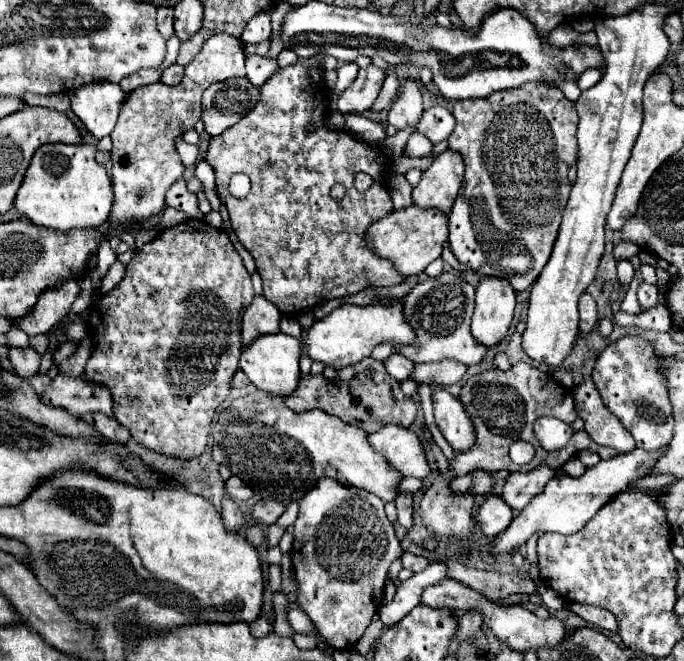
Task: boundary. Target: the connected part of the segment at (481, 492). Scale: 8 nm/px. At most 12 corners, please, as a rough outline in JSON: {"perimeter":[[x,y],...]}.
{"perimeter":[[473,470],[467,494],[487,496],[497,482],[493,472]]}

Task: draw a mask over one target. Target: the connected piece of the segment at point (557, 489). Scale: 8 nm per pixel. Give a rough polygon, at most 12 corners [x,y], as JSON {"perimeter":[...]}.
{"perimeter":[[631,450],[577,480],[553,478],[493,540],[573,534],[663,456]]}

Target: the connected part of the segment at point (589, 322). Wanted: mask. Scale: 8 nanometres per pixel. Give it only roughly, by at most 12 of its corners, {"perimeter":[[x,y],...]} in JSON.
{"perimeter":[[589,294],[579,298],[579,334],[599,324],[597,304]]}

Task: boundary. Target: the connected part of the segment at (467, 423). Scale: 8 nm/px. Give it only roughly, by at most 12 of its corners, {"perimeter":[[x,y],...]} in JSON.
{"perimeter":[[433,388],[435,424],[455,452],[475,444],[465,408]]}

